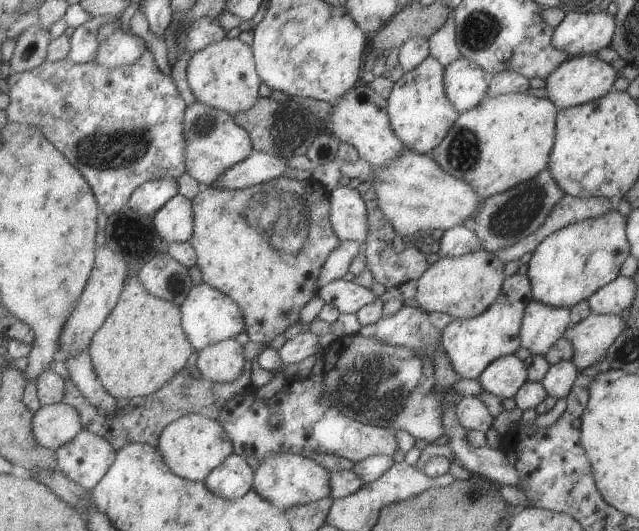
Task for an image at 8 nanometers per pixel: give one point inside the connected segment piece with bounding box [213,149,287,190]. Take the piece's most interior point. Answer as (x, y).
(259, 168)

